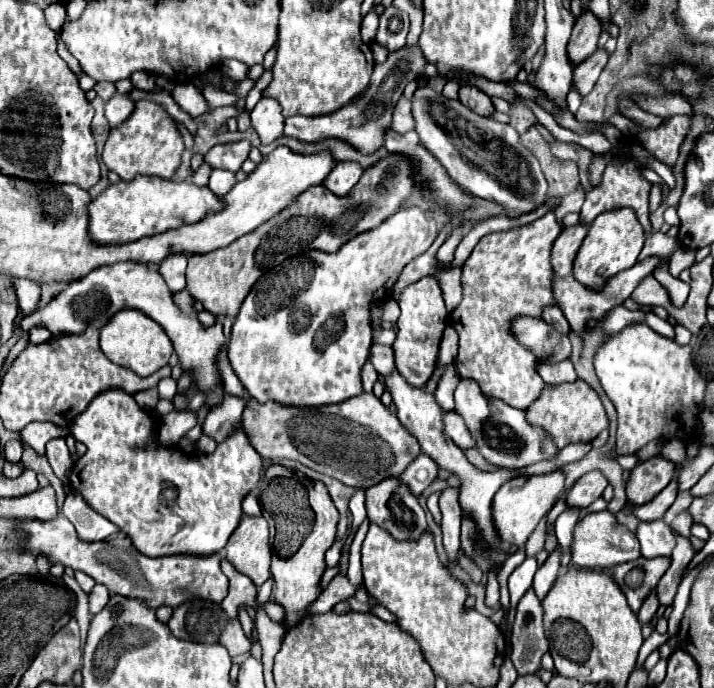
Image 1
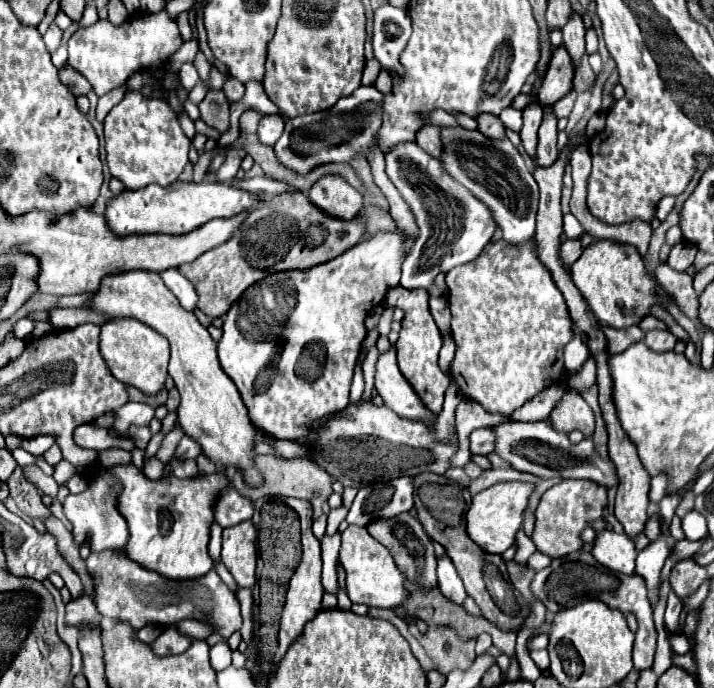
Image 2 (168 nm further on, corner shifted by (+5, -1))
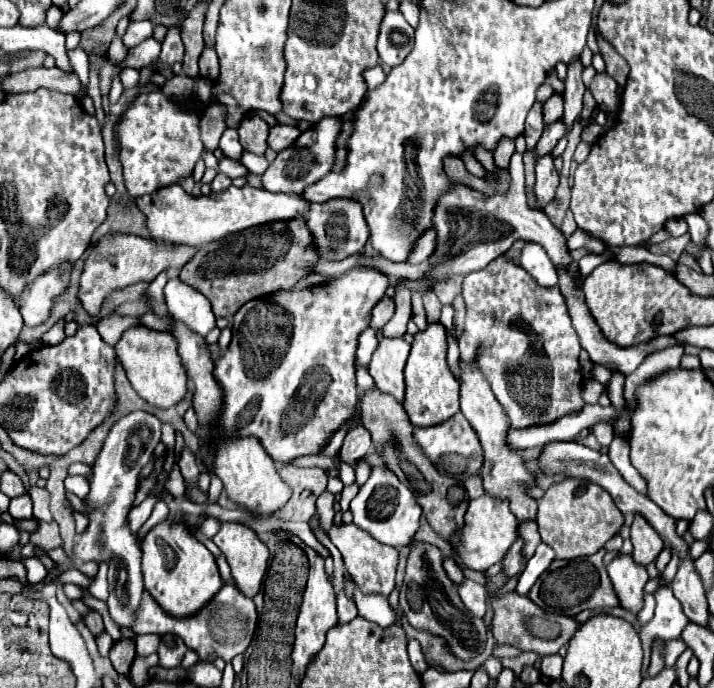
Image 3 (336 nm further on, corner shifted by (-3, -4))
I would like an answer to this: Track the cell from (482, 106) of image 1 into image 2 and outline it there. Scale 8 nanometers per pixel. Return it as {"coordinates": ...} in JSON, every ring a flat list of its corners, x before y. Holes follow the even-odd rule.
{"coordinates":[[486,113,486,115,480,115,476,121,478,121,478,131,486,133,486,137,492,137,492,139,506,137,506,129,498,117]]}

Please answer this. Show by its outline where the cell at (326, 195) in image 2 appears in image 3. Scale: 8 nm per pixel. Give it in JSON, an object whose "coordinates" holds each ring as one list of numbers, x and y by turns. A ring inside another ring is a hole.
{"coordinates":[[332,198,324,204,310,204,308,228,314,234,322,260,342,260,364,248,368,240,368,224,362,206,354,198]]}

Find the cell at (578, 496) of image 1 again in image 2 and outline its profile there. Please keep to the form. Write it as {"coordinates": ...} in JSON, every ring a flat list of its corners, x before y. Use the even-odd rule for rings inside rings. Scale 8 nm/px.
{"coordinates":[[564,479,558,485,550,487,536,507,536,525,532,533,532,541,540,553,546,553,548,557,564,557,568,553,578,551,582,541,582,531,590,527,594,521,604,519,604,509,608,505,608,489,602,485,596,485,594,481,584,479]]}

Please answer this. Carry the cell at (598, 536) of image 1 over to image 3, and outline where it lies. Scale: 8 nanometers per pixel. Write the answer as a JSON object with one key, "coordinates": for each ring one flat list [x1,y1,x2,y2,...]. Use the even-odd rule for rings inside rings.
{"coordinates":[[618,554,608,564,608,576,612,578,614,590,620,598,620,606,636,614,644,604,642,590,648,582,646,568,636,564,632,554]]}

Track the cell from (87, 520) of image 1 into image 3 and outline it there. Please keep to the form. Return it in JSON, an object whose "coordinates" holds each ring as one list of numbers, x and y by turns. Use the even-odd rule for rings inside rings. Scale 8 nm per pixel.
{"coordinates":[[132,412,120,418,112,428,104,446,94,462,94,476,90,480,90,492,84,498,84,506,88,508,86,518,90,520,88,528,76,538,72,554,80,562,108,562,108,608,110,616,116,624,126,626,132,624,132,612,136,612,136,604,140,604,140,596,144,592,142,570,140,570,140,548,136,542,136,534,128,526,128,514,132,510,136,490,138,490,138,474,150,460,156,444,160,442,160,420,148,412]]}

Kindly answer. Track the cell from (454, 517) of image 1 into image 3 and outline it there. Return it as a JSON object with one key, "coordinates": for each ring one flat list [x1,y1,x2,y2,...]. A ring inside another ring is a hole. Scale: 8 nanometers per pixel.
{"coordinates":[[466,578,462,584,458,584,458,594,460,594,464,606,466,606,474,616,482,618,482,616,486,614,486,608,488,608,486,596,488,596,488,592,486,592,486,586,484,586,484,584,478,584,478,582]]}

